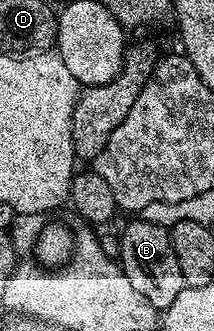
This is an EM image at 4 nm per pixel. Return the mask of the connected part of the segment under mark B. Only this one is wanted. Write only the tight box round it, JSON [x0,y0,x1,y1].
[119,222,185,312]

